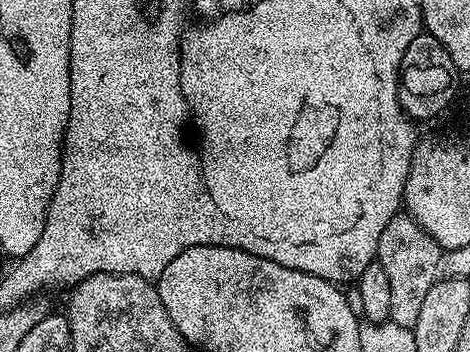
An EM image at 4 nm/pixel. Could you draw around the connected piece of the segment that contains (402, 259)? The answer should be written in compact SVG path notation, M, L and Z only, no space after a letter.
M399 213L387 221L387 229L379 237L376 263L383 265L391 285L391 313L388 322L413 328L427 297L427 289L437 282L443 267L443 249L408 213Z

